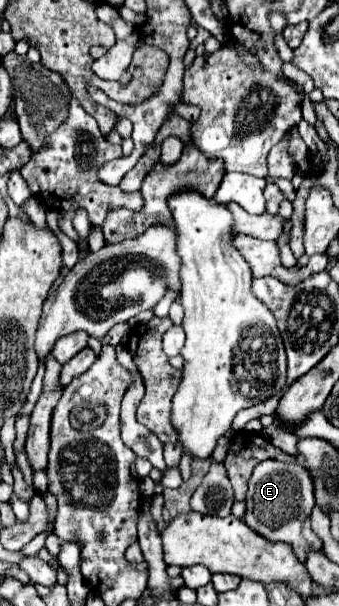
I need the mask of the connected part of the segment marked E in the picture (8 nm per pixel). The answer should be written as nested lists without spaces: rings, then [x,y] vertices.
[[[273,459],[259,463],[249,479],[245,501],[247,501],[247,511],[243,521],[269,541],[289,543],[299,561],[305,561],[309,551],[317,551],[323,547],[321,539],[311,531],[309,523],[311,511],[315,507],[313,477],[299,463],[281,463]]]

